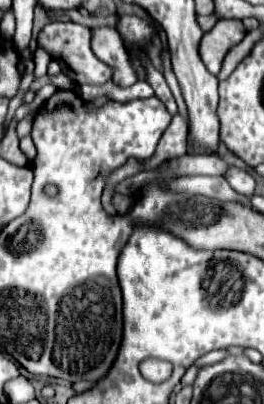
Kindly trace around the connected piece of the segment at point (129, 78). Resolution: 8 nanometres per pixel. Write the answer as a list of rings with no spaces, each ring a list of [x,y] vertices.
[[[94,28],[92,38],[92,50],[94,54],[108,64],[114,70],[114,84],[128,88],[138,82],[138,72],[134,68],[134,62],[120,38],[120,34],[114,28]]]

